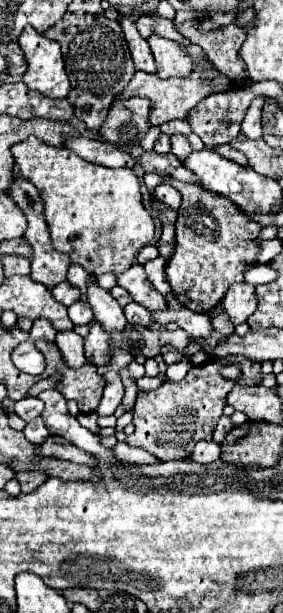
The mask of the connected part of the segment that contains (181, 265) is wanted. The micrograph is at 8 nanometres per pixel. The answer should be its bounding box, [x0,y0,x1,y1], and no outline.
[164,178,262,314]

